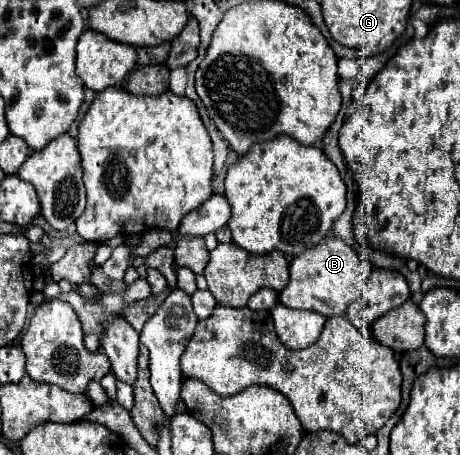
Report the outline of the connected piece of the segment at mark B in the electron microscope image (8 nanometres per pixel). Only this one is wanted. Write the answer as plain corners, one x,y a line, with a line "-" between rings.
330,233
320,245
306,249
290,263
290,283
280,293
280,303
290,309
314,311
324,317
344,315
346,307
360,297
368,275
370,267
356,255
356,251

